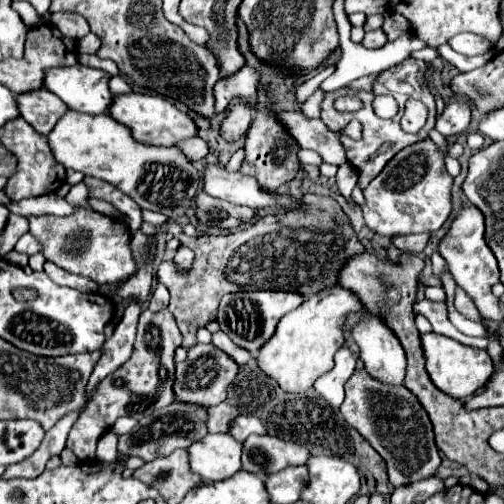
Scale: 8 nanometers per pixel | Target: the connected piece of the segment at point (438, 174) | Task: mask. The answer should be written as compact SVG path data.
M431 138L415 142L393 156L381 174L363 190L363 194L365 224L383 236L435 232L447 222L453 210L451 184L445 170L445 154Z

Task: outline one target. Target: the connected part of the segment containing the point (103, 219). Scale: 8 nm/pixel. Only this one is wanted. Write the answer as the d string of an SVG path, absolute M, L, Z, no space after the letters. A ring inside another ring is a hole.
M79 208L69 216L31 216L29 226L29 232L41 244L41 254L45 260L67 272L87 276L99 284L115 282L135 272L135 262L129 250L129 228L117 218L113 220L111 216Z

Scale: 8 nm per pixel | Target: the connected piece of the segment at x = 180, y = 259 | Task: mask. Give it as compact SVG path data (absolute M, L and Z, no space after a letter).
M181 245L173 258L177 272L187 272L194 261L194 252L186 246Z

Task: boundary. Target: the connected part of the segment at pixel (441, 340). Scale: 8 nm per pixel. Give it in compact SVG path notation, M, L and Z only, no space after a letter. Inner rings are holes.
M423 334L421 336L421 348L423 348L423 356L425 356L425 368L427 374L431 378L431 382L445 394L453 396L453 398L465 398L475 394L493 374L493 360L487 354L487 350L479 350L479 348L471 348L471 346L463 346L447 336L441 334Z

